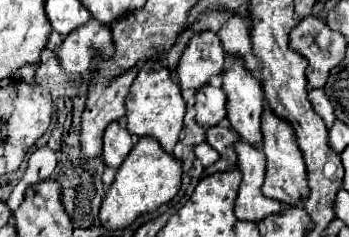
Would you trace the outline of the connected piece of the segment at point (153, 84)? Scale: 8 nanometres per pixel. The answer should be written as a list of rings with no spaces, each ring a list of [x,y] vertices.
[[[148,60],[142,64],[138,76],[132,82],[128,100],[126,100],[126,120],[128,120],[128,132],[136,136],[152,136],[160,142],[160,146],[172,154],[178,134],[182,130],[182,120],[186,114],[186,102],[180,94],[180,86],[172,82],[170,72],[166,66],[162,66],[158,60]]]

